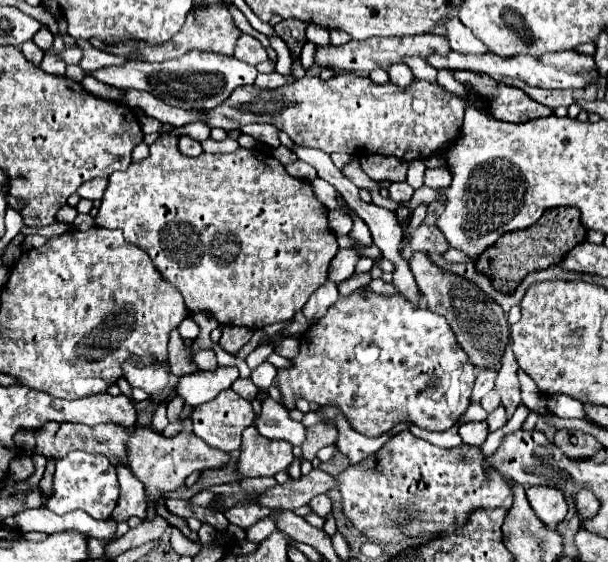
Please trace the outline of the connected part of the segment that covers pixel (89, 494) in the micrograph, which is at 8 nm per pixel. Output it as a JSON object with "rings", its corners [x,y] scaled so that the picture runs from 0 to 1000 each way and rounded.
{"rings":[[[115,804],[112,811],[92,822],[89,868],[76,890],[76,904],[86,911],[118,911],[135,904],[158,925],[174,925],[184,918],[184,907],[194,893],[194,847],[191,833],[171,808],[141,808],[141,804]]]}

